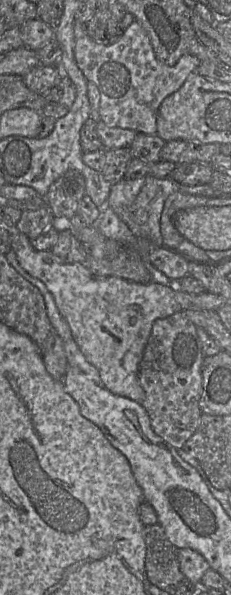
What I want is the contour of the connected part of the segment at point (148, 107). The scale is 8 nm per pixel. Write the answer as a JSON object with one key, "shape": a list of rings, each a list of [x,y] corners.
{"shape":[[[134,20],[132,24],[123,32],[122,36],[111,45],[102,45],[93,41],[84,31],[84,25],[82,27],[82,31],[76,31],[76,40],[75,40],[75,48],[74,48],[74,56],[77,66],[82,71],[84,76],[88,81],[93,82],[99,89],[100,92],[100,105],[97,113],[94,115],[100,121],[102,121],[108,127],[118,127],[122,129],[133,130],[137,133],[142,133],[146,135],[154,135],[157,134],[157,112],[163,100],[169,95],[173,94],[177,90],[179,90],[187,77],[194,71],[196,71],[197,67],[201,63],[200,60],[193,55],[183,55],[180,57],[178,62],[174,66],[168,66],[162,62],[160,62],[154,53],[153,47],[151,45],[150,39],[146,33],[146,31],[142,28],[142,26]]]}

